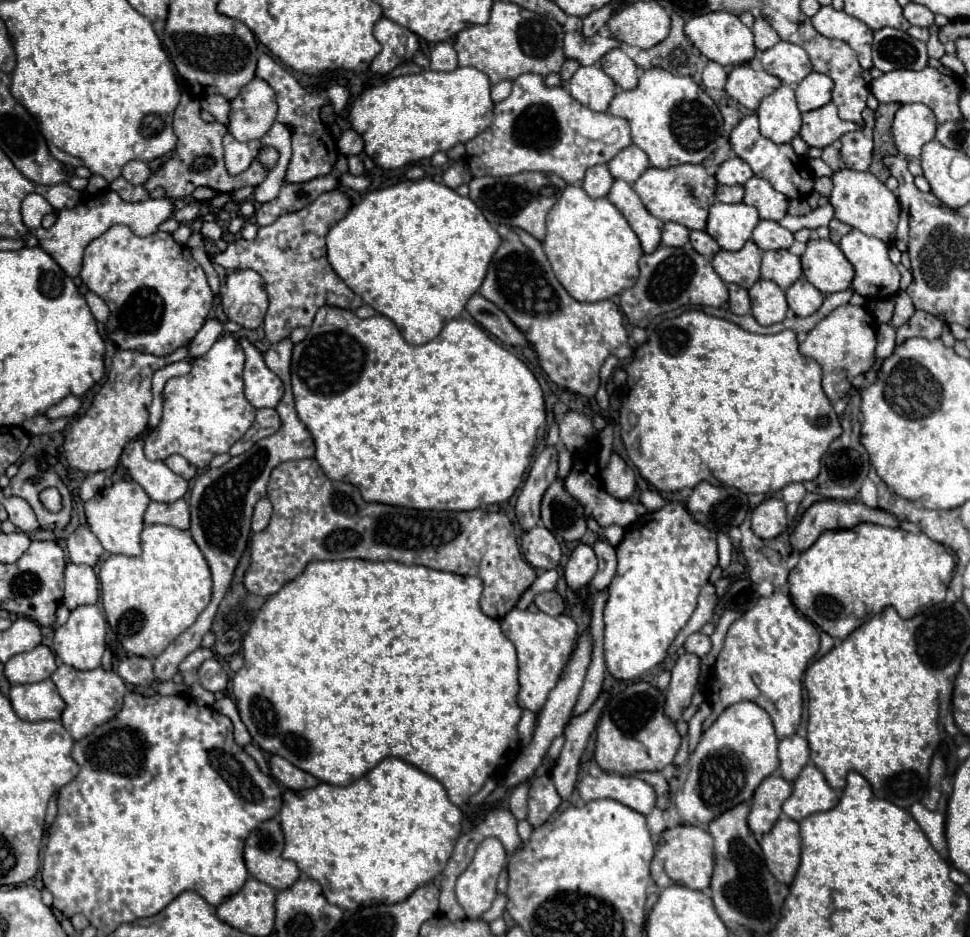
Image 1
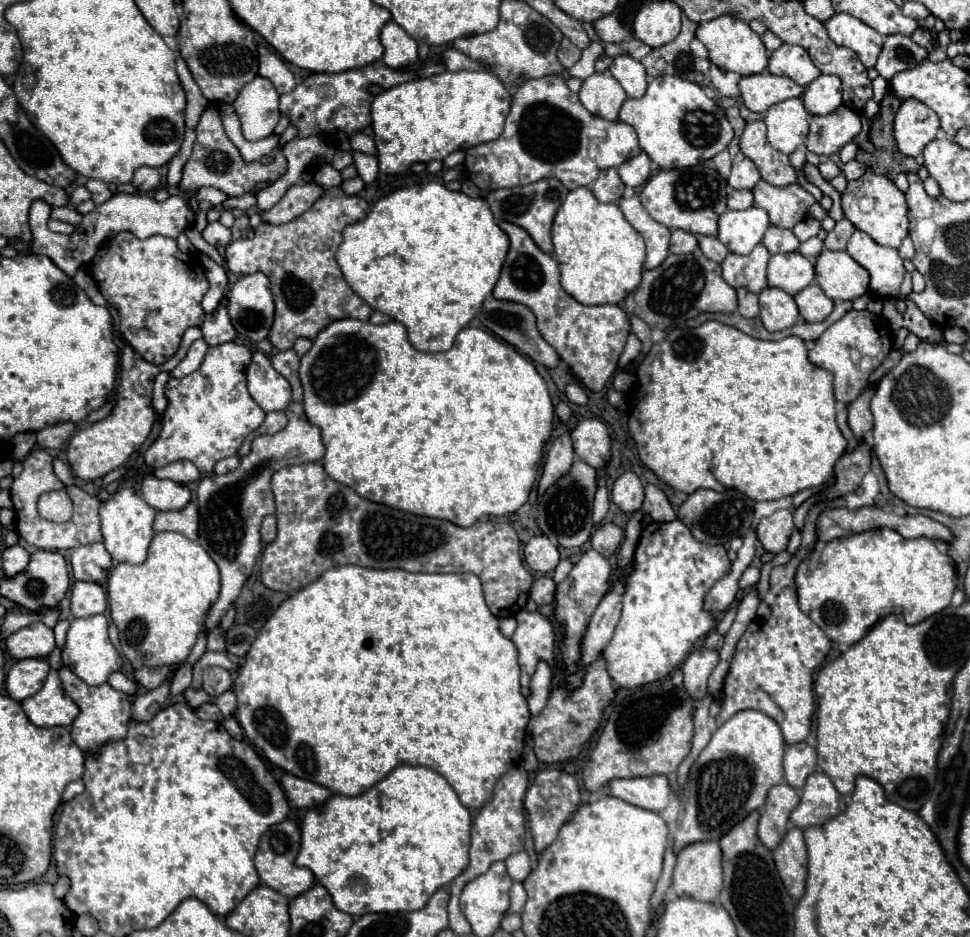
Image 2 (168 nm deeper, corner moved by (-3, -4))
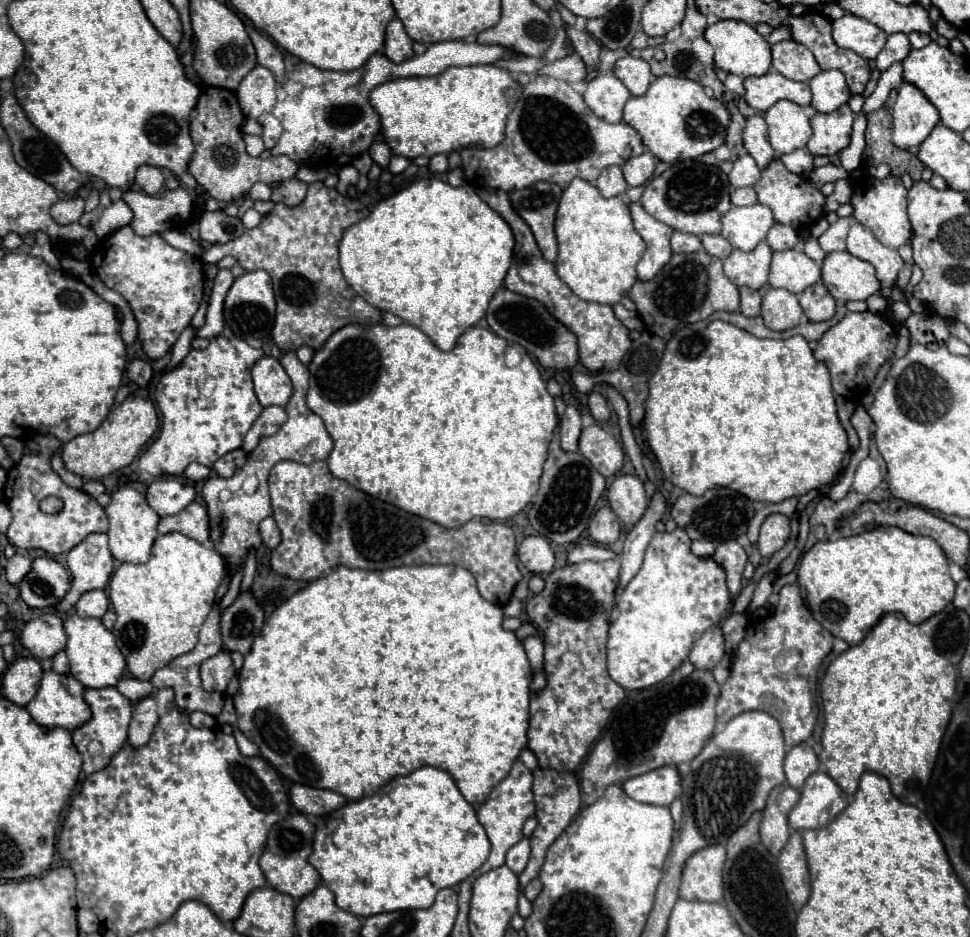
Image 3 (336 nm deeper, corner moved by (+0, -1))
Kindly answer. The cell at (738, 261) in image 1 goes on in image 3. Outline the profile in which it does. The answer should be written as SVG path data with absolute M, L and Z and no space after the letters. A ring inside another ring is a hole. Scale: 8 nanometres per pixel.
M761 241L753 251L745 253L739 249L733 249L731 255L723 261L725 275L737 285L737 287L751 287L759 289L767 283L769 275L769 263L771 263L771 249L765 241Z

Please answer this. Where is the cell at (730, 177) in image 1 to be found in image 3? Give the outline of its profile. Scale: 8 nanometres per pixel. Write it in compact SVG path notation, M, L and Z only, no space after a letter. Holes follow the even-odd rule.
M741 155L733 163L733 171L729 173L729 183L733 187L749 187L749 185L755 185L759 177L761 177L761 171L755 165L755 159L751 155Z

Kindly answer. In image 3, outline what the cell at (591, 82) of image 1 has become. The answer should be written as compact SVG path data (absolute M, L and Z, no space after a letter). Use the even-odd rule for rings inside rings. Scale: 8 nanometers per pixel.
M611 73L597 75L587 85L589 87L583 95L587 107L607 123L619 123L623 117L623 105L631 97L627 87Z

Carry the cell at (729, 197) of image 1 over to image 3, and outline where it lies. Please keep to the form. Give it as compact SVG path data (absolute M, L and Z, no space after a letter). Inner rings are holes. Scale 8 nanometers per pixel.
M741 187L731 193L731 205L753 205L757 203L757 193L753 187Z

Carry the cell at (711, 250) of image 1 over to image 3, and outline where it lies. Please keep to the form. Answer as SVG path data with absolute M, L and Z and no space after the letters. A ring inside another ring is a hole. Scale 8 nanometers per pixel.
M701 235L701 243L703 243L705 251L713 257L725 259L731 253L731 245L723 235Z

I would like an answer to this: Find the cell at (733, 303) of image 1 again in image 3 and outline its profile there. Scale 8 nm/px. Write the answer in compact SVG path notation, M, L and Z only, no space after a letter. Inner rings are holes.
M741 287L741 313L745 317L757 317L761 311L761 295L759 291L753 291L749 287Z

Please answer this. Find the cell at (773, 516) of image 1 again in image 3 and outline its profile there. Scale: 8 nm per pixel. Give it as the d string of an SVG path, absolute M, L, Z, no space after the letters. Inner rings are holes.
M781 513L769 515L761 525L761 533L759 533L759 541L757 541L759 553L763 557L771 557L775 551L779 551L787 543L789 535L791 535L789 517L781 515Z

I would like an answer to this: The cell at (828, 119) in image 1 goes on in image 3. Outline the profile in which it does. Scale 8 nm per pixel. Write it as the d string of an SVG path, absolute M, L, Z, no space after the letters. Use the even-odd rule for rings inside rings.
M841 105L833 113L815 113L811 117L813 135L807 149L813 155L835 155L849 145L853 125L853 111L849 105Z

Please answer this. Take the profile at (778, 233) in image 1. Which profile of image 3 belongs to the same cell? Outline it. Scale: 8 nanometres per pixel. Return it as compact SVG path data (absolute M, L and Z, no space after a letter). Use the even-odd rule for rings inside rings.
M775 223L769 233L767 233L767 243L773 251L785 251L785 249L793 249L797 245L799 237L795 233L795 229L791 225L781 225Z

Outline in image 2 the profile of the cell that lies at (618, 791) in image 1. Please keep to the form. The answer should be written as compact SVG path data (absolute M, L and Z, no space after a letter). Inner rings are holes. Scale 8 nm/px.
M668 776L612 780L612 784L608 784L608 788L610 788L612 796L622 798L628 804L634 804L638 808L646 808L652 812L664 810L672 796Z

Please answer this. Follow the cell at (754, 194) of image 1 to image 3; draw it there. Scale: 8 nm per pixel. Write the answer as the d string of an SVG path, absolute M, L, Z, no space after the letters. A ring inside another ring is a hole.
M773 159L771 165L761 171L761 179L755 183L755 191L759 203L767 205L773 211L775 219L783 225L801 229L813 225L823 215L825 197L821 195L821 191L815 189L807 179L801 179L799 175L791 173L779 159Z

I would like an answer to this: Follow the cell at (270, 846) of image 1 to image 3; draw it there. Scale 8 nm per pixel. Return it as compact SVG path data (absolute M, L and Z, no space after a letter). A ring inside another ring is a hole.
M291 813L289 817L285 817L283 821L271 827L267 835L267 845L259 859L259 867L273 889L287 893L295 899L301 899L305 893L311 893L321 883L319 873L307 863L313 845L313 833L315 833L315 825L301 813Z

